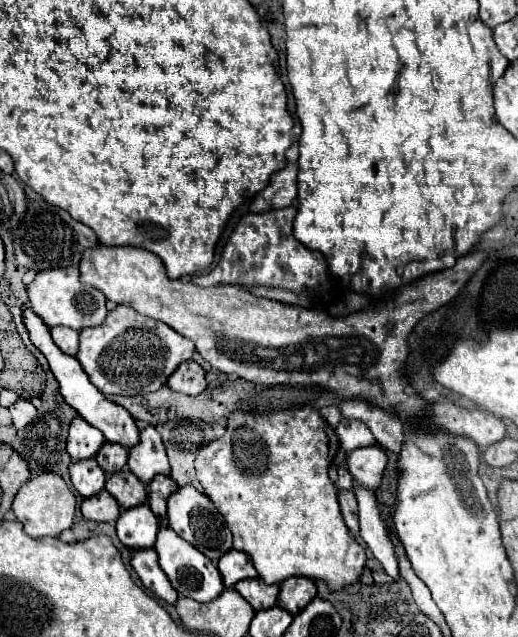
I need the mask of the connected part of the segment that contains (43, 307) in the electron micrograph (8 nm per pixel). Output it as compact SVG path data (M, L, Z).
M51 269L37 273L35 281L29 285L29 301L31 309L45 321L47 327L71 327L75 331L81 331L85 327L103 325L107 307L105 307L105 295L89 285L83 285L79 281L79 269Z

